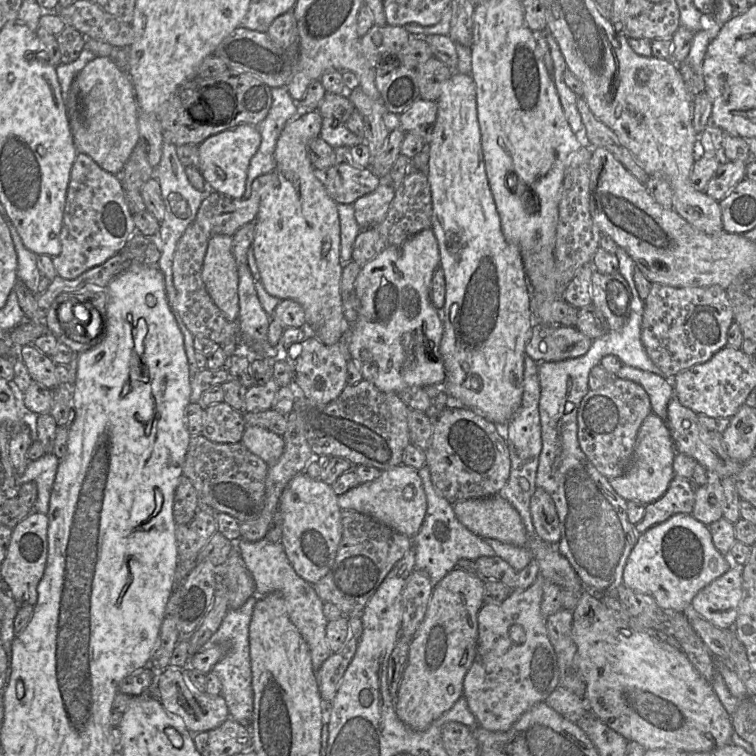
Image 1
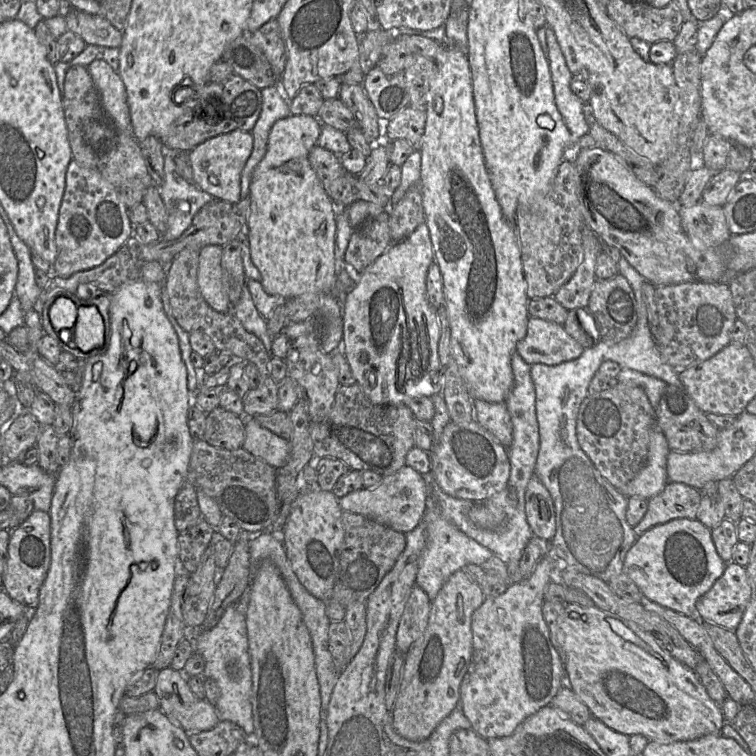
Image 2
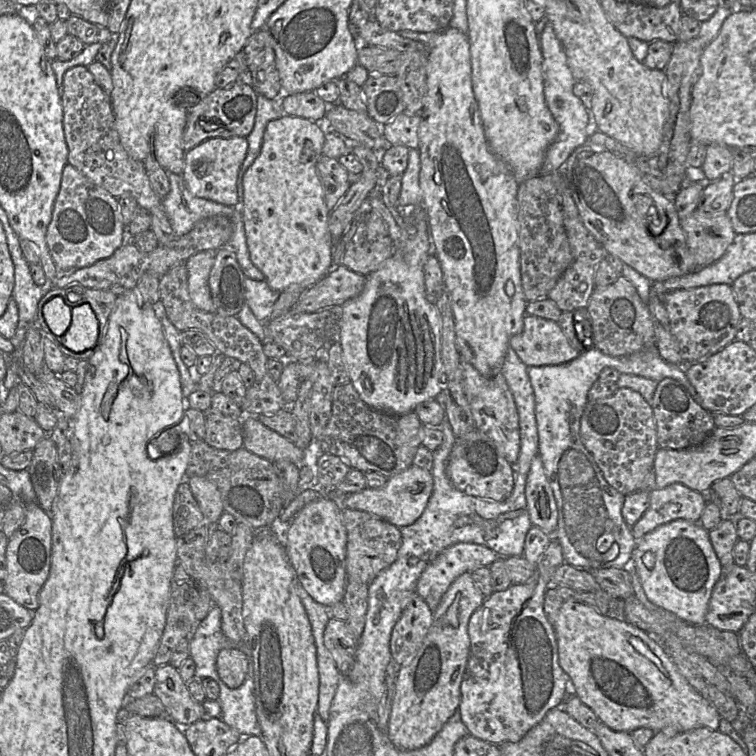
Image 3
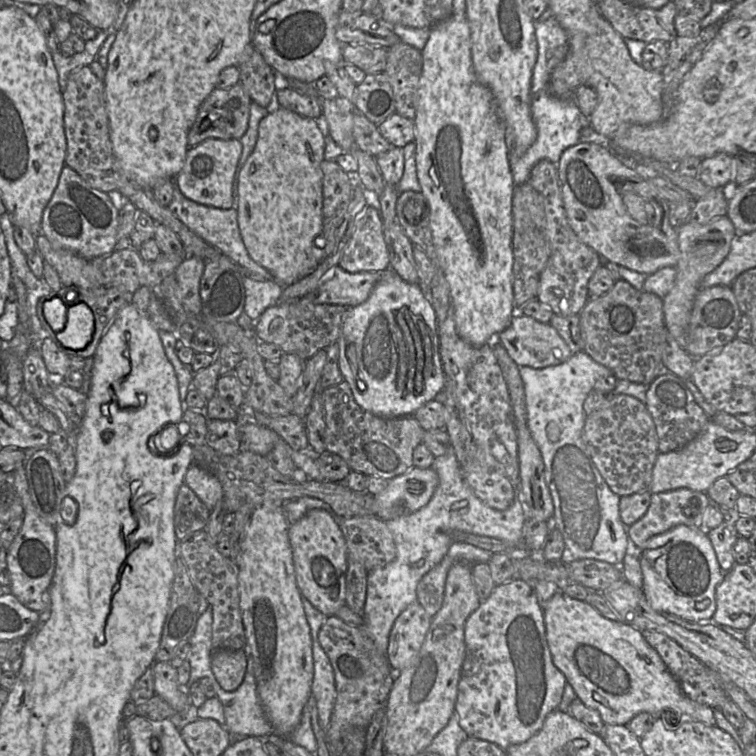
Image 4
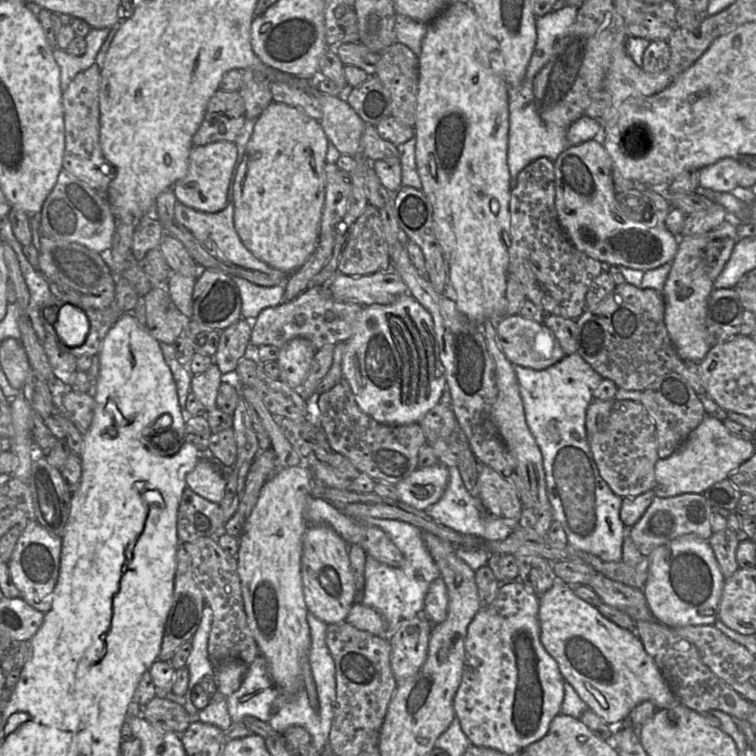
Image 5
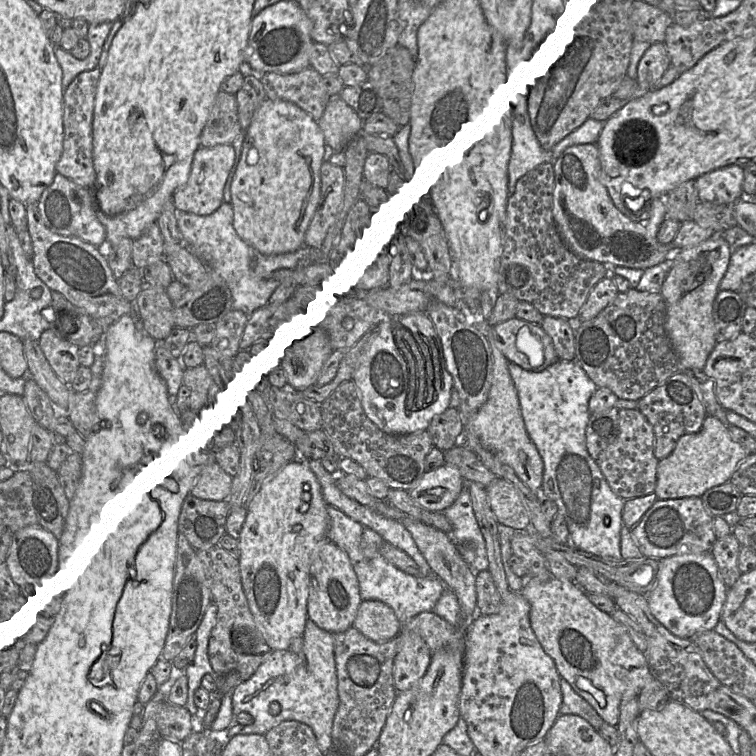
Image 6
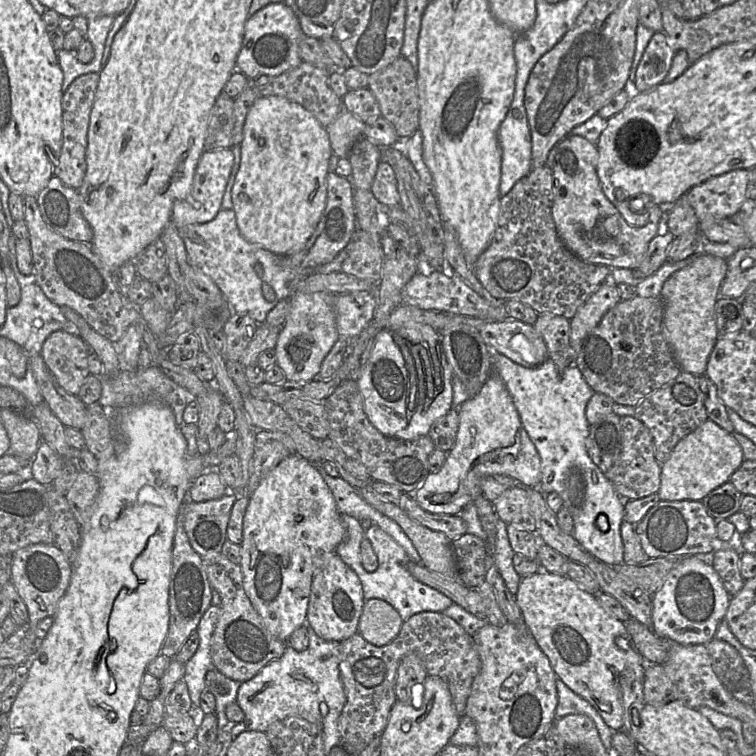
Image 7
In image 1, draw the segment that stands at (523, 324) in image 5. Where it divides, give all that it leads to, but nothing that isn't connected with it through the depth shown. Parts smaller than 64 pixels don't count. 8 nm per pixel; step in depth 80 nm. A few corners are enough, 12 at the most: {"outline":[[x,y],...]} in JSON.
{"outline":[[535,321],[525,355],[537,363],[583,356],[593,340]]}

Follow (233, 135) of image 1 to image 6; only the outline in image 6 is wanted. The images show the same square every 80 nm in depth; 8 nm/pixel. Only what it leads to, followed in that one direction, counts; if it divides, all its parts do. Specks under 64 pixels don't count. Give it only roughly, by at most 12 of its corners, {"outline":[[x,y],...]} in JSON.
{"outline":[[231,144],[199,147],[175,209],[208,216],[223,203]]}

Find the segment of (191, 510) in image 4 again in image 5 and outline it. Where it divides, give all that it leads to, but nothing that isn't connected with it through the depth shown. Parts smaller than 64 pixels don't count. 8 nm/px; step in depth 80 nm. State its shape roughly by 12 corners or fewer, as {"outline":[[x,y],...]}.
{"outline":[[187,486],[177,515],[180,543],[224,533],[219,504]]}

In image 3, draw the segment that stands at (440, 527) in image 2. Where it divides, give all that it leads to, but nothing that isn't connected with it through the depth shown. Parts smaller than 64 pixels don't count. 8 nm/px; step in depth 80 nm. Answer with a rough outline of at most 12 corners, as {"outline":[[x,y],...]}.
{"outline":[[476,543],[446,548],[422,572],[417,594],[435,611],[461,574],[499,555]]}

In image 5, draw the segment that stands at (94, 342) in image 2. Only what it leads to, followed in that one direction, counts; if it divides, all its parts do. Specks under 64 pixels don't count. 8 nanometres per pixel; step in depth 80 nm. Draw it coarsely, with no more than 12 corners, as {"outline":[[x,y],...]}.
{"outline":[[62,305],[55,323],[60,340],[81,346],[89,333],[86,313]]}

